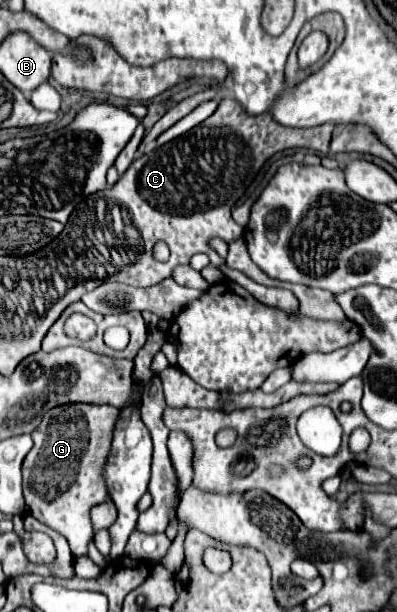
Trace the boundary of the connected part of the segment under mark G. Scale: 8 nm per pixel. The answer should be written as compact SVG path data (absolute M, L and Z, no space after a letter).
M69 403L55 407L45 413L41 425L31 433L35 445L23 461L23 493L25 493L25 513L31 513L37 521L61 533L75 557L85 557L89 553L89 543L93 541L91 507L101 505L109 493L103 481L103 467L111 451L111 437L115 431L115 421L119 419L119 409L109 405L87 405Z

